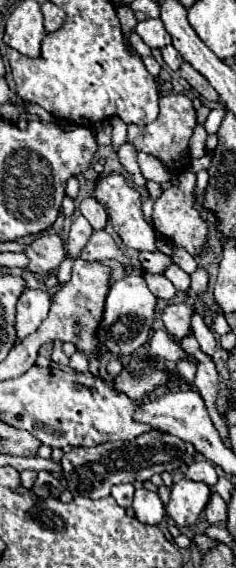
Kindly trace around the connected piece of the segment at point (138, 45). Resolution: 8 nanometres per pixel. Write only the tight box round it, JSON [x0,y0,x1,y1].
[129,30,151,58]

